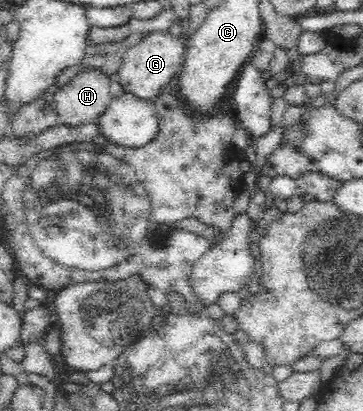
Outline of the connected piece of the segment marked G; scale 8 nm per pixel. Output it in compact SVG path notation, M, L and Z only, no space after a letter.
M169 31L147 33L138 44L131 46L126 52L115 79L125 92L140 99L155 100L163 93L163 87L182 72L186 50L183 38L176 39Z

